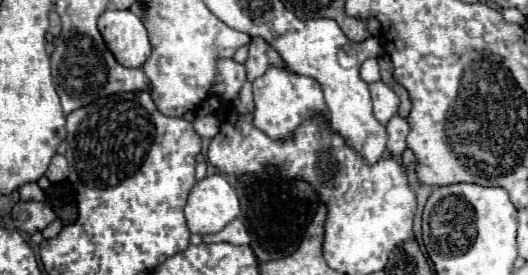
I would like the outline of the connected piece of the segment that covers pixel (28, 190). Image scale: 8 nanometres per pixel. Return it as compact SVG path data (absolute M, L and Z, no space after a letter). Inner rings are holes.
M27 182L19 188L21 200L35 200L35 202L43 202L45 200L45 192L39 188L37 182Z

